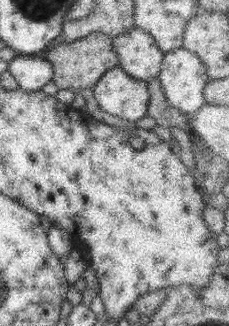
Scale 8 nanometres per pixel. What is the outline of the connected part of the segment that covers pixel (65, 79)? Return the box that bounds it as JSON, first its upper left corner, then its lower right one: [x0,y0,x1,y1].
[47,33,119,92]

